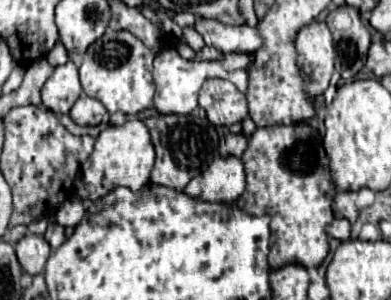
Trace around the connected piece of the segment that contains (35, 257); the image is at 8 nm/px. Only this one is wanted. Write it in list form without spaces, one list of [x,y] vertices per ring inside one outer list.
[[[26,234],[18,244],[16,244],[16,256],[24,272],[36,276],[44,270],[46,260],[50,256],[50,246],[48,242],[38,236],[38,234]]]

